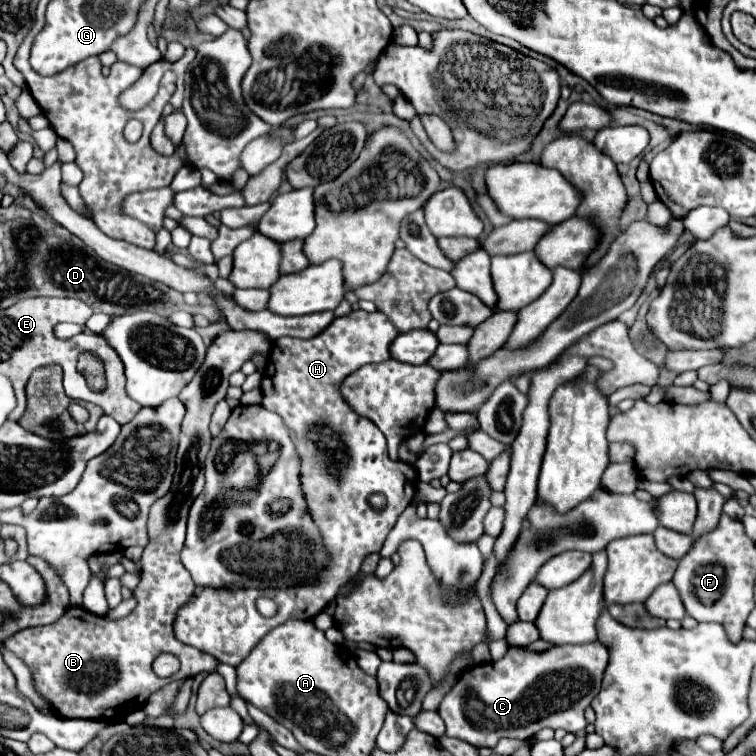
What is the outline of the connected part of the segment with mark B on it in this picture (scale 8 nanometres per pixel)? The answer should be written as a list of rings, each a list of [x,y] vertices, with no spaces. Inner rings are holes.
[[[224,330],[208,346],[206,360],[180,392],[180,400],[186,404],[186,418],[182,422],[182,434],[176,454],[174,482],[166,496],[154,502],[148,518],[148,546],[140,558],[142,580],[134,590],[138,606],[126,618],[106,618],[96,616],[80,606],[70,606],[54,624],[36,626],[20,630],[14,638],[8,638],[4,646],[22,658],[34,674],[38,692],[46,702],[64,718],[92,718],[92,720],[118,720],[128,714],[128,710],[142,708],[148,696],[162,686],[192,678],[200,672],[214,672],[218,660],[202,650],[184,646],[172,634],[172,622],[176,610],[188,602],[196,584],[180,562],[180,550],[186,536],[186,516],[192,500],[204,488],[204,458],[210,450],[210,416],[214,406],[226,396],[228,376],[242,368],[252,354],[268,354],[270,342],[264,340],[260,332],[254,330]],[[172,652],[180,658],[180,672],[170,678],[158,678],[152,670],[152,662],[158,654]],[[112,662],[114,666],[108,666]],[[112,710],[112,712],[100,712]]]

